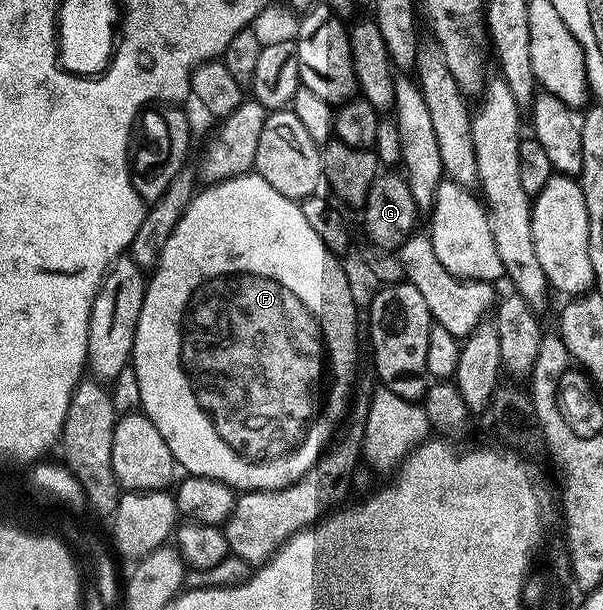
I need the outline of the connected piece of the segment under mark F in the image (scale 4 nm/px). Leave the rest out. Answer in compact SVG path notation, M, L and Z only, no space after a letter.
M255 171L232 177L226 181L206 184L204 188L193 194L187 211L183 211L179 223L175 223L175 231L171 231L171 239L167 239L167 243L163 247L161 261L157 264L157 268L152 270L145 286L143 311L139 311L139 327L135 331L133 360L131 362L139 381L140 412L145 413L147 419L151 419L151 423L155 423L155 428L159 431L159 435L163 435L167 447L171 447L171 455L174 461L188 476L215 479L219 483L229 485L235 491L252 491L254 489L275 491L303 479L303 475L307 475L307 471L311 471L313 464L329 448L339 426L346 420L347 414L350 412L351 396L349 397L349 392L353 389L353 372L357 369L357 305L353 302L353 289L349 286L349 277L345 274L344 267L337 261L340 260L323 243L323 239L319 239L319 235L315 235L315 230L307 224L307 219L303 216L300 204L279 195L279 191L275 191L275 187L271 187L271 183L267 183L267 179L263 179Z

